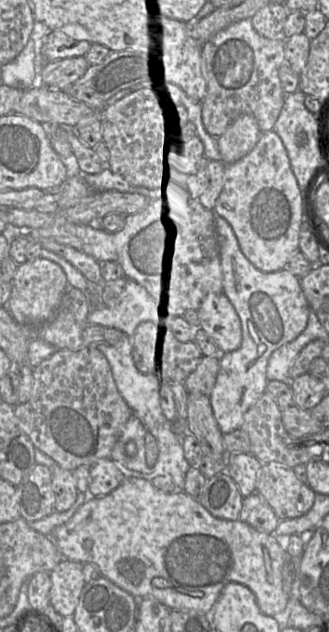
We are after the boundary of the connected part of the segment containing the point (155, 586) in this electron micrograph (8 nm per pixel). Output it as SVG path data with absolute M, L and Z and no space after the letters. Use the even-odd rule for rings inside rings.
M143 478L126 479L117 489L109 494L86 501L75 512L70 520L55 528L49 535L58 547L64 558L82 564L90 563L98 567L103 577L131 594L136 599L153 599L170 610L197 610L212 612L223 588L232 582L248 587L255 595L259 609L267 616L282 615L287 613L289 596L283 588L283 568L286 561L286 552L282 547L282 538L275 534L264 533L241 520L226 520L213 516L201 503L184 492L170 494L157 489L151 480Z

